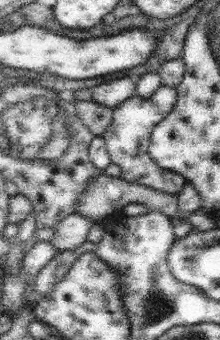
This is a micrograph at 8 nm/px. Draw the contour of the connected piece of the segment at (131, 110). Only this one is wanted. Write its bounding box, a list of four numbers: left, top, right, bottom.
[102,84,177,190]

